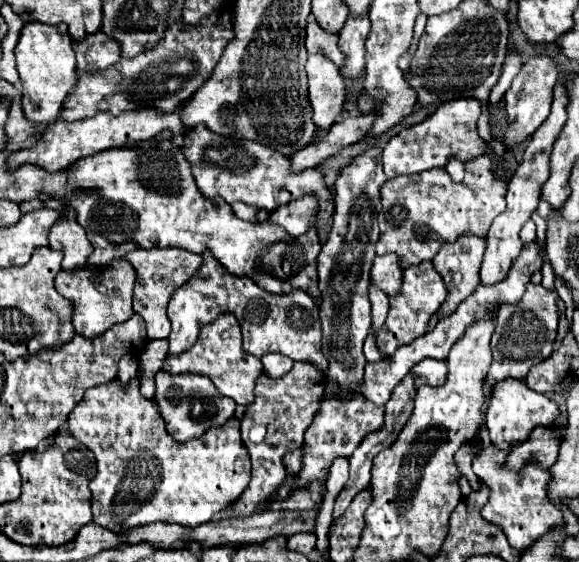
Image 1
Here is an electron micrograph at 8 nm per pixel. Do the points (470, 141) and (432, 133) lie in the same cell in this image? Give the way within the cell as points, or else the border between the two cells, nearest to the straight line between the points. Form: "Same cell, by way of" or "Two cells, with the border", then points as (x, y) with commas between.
Same cell, by way of (449, 129)

